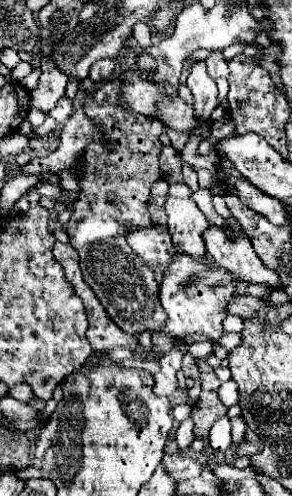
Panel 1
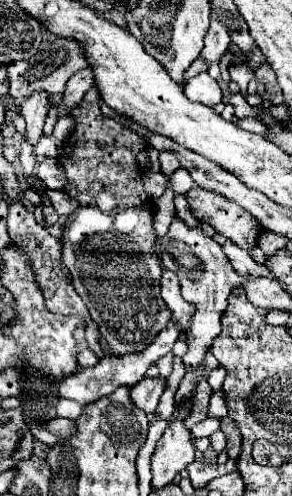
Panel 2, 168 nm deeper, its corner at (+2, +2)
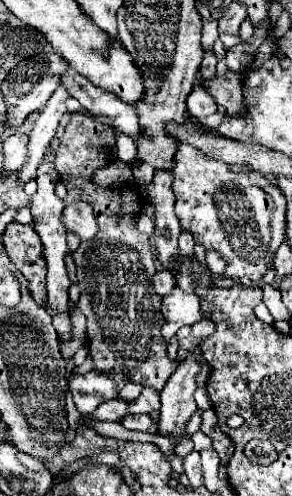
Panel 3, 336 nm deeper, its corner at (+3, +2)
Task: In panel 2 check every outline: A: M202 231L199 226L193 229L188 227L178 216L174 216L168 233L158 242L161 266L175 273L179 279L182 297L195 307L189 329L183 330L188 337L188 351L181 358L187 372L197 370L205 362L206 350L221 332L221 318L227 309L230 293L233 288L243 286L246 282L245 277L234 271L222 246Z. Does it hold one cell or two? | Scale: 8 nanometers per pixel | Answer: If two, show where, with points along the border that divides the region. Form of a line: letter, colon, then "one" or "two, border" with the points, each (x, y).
A: one

